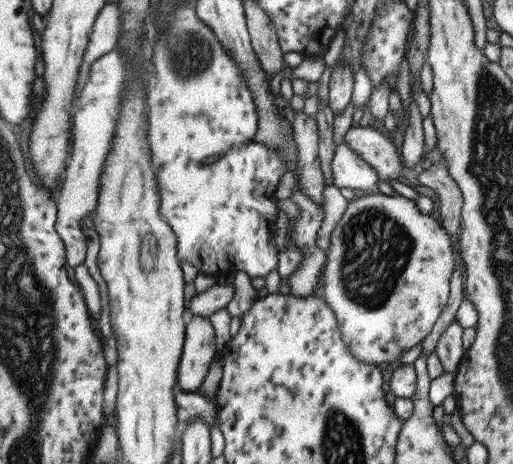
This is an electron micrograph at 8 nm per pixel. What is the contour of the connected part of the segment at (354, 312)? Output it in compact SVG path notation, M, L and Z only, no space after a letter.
M369 193L349 200L331 230L319 296L331 308L347 352L359 362L378 366L397 360L431 331L448 300L449 280L457 265L448 233L429 214L421 214L414 201L399 194Z

